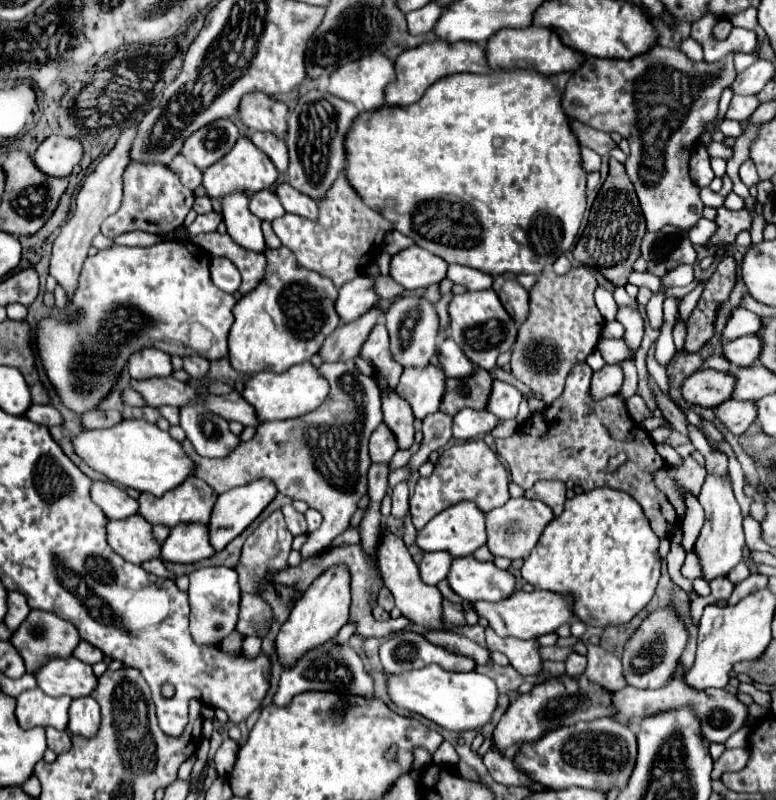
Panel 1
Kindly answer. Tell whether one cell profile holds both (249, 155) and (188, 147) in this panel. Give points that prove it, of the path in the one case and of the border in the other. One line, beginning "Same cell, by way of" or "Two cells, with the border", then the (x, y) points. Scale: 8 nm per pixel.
Two cells, with the border (203, 171), (209, 168), (209, 166), (215, 164), (215, 162), (222, 160), (223, 156), (226, 156), (234, 148), (235, 142), (237, 142), (240, 136)

